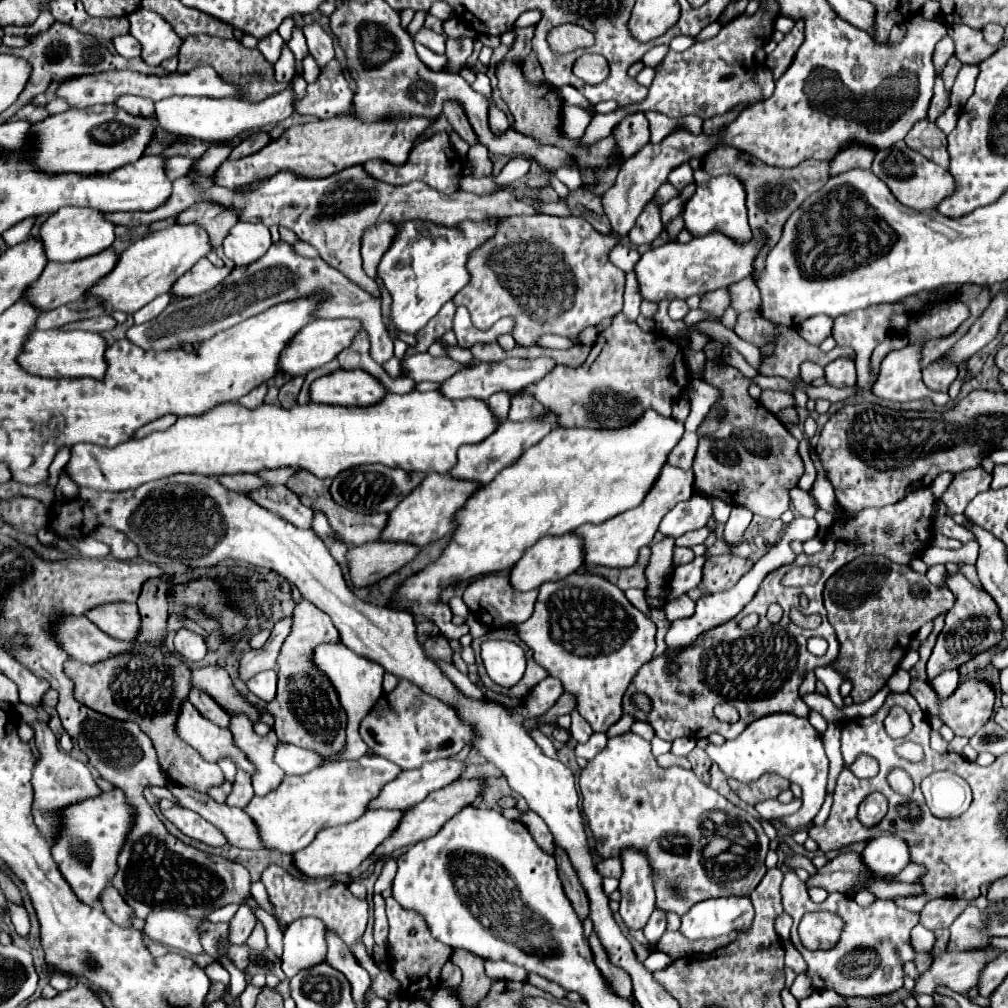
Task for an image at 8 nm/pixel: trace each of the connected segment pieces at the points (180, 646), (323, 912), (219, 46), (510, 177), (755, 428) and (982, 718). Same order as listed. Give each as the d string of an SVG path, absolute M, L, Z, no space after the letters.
M180 629L174 637L174 651L184 659L184 661L190 661L190 663L196 663L196 661L202 661L206 657L206 645L204 645L204 639L188 629Z
M270 865L262 873L262 883L266 885L270 901L274 903L276 913L284 923L292 923L294 919L300 919L300 917L318 917L328 929L334 929L342 937L342 941L350 947L356 939L362 937L362 933L366 929L368 903L354 897L346 883L332 881L332 879L300 881L278 865Z
M194 35L188 37L182 43L180 49L180 73L188 73L194 67L200 65L210 65L212 69L216 69L216 73L228 81L234 83L240 89L240 99L250 101L250 103L260 103L266 97L280 93L280 89L286 89L286 83L278 83L274 79L274 67L262 57L262 53L258 49L246 49L240 41L236 39L218 39L218 37L208 37L208 35Z
M514 158L502 169L499 175L494 177L498 185L511 183L526 176L530 169L530 161L525 158Z
M706 361L704 371L698 373L698 377L716 387L720 399L710 407L698 427L700 441L694 459L694 489L730 505L748 505L756 515L778 519L788 511L788 491L798 485L798 479L804 473L798 441L786 431L778 417L748 395L750 381L730 365L724 365L722 361Z
M970 675L970 677L964 677L964 681L958 685L958 689L942 699L938 697L938 693L934 691L930 679L918 679L918 677L912 677L912 683L910 683L910 693L914 695L914 699L918 701L920 709L928 715L928 717L938 717L944 725L948 725L954 735L962 735L962 737L972 737L976 735L976 731L992 717L994 713L994 697L996 697L996 689L994 689L994 683L992 681L986 681L986 679L980 679L978 675Z

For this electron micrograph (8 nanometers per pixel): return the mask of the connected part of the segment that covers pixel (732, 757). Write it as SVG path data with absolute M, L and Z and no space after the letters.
M772 713L748 725L740 737L724 741L722 745L710 743L704 751L714 763L718 763L726 777L738 779L740 783L752 783L764 773L776 773L800 785L802 807L794 815L780 817L780 823L790 831L810 823L822 807L828 781L828 757L824 753L820 733L808 723L806 717L796 717L792 713Z

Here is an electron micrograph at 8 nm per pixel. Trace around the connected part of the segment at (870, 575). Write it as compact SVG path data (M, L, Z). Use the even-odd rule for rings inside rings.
M858 555L854 561L838 569L824 587L824 607L840 641L840 661L834 669L854 681L854 703L876 695L886 679L896 671L906 653L910 637L928 621L946 613L956 603L950 589L934 587L924 573L916 573L908 565L890 561L886 555Z

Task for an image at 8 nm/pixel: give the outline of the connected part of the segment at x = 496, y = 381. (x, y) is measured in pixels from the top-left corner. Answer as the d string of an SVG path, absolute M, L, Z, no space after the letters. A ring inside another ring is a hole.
M540 357L540 359L504 359L498 363L478 363L470 369L458 371L456 375L452 375L448 381L442 381L442 385L438 387L440 395L446 399L482 399L486 401L492 393L498 391L516 391L522 389L528 383L538 381L540 377L544 377L544 373L548 373L554 367L554 361L548 357Z

